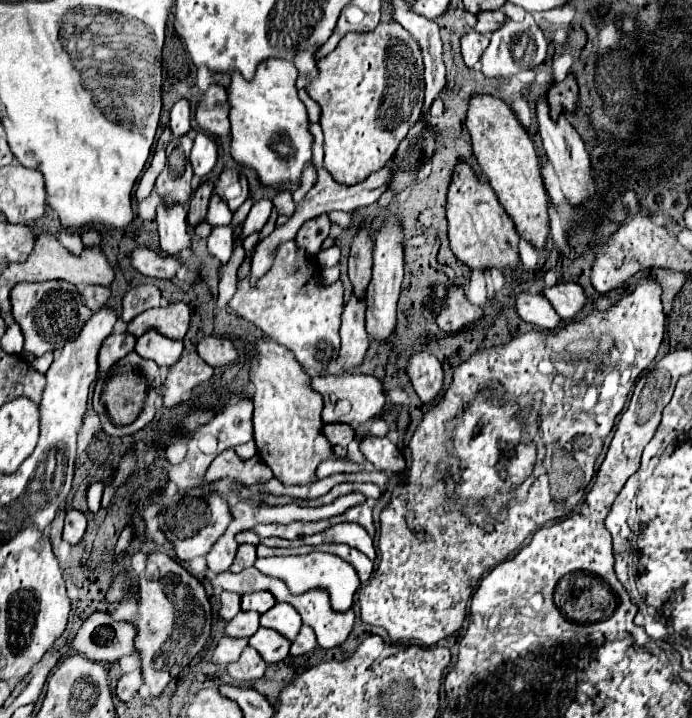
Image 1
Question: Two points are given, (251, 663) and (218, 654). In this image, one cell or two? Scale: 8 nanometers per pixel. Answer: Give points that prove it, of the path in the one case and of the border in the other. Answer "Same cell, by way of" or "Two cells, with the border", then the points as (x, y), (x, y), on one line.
Two cells, with the border (226, 670), (232, 662), (237, 662), (239, 660), (240, 654), (243, 653), (243, 651), (248, 646)

